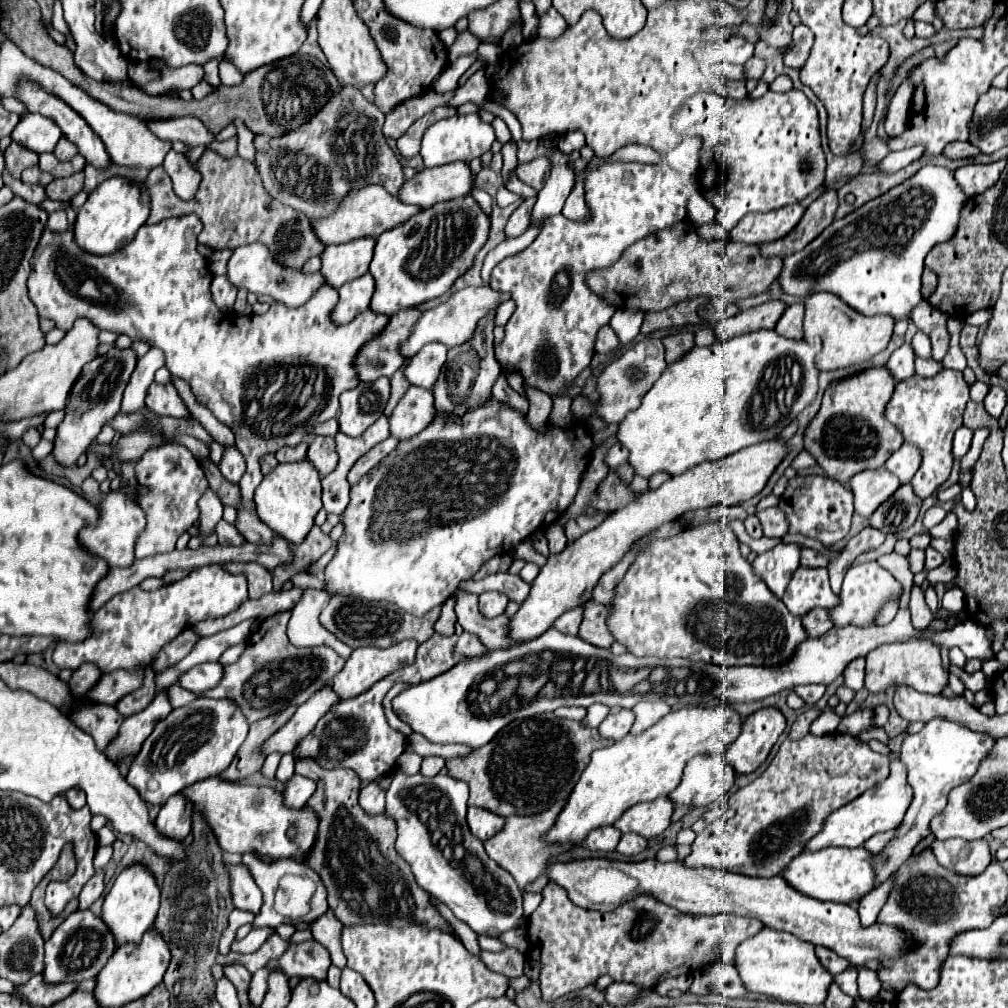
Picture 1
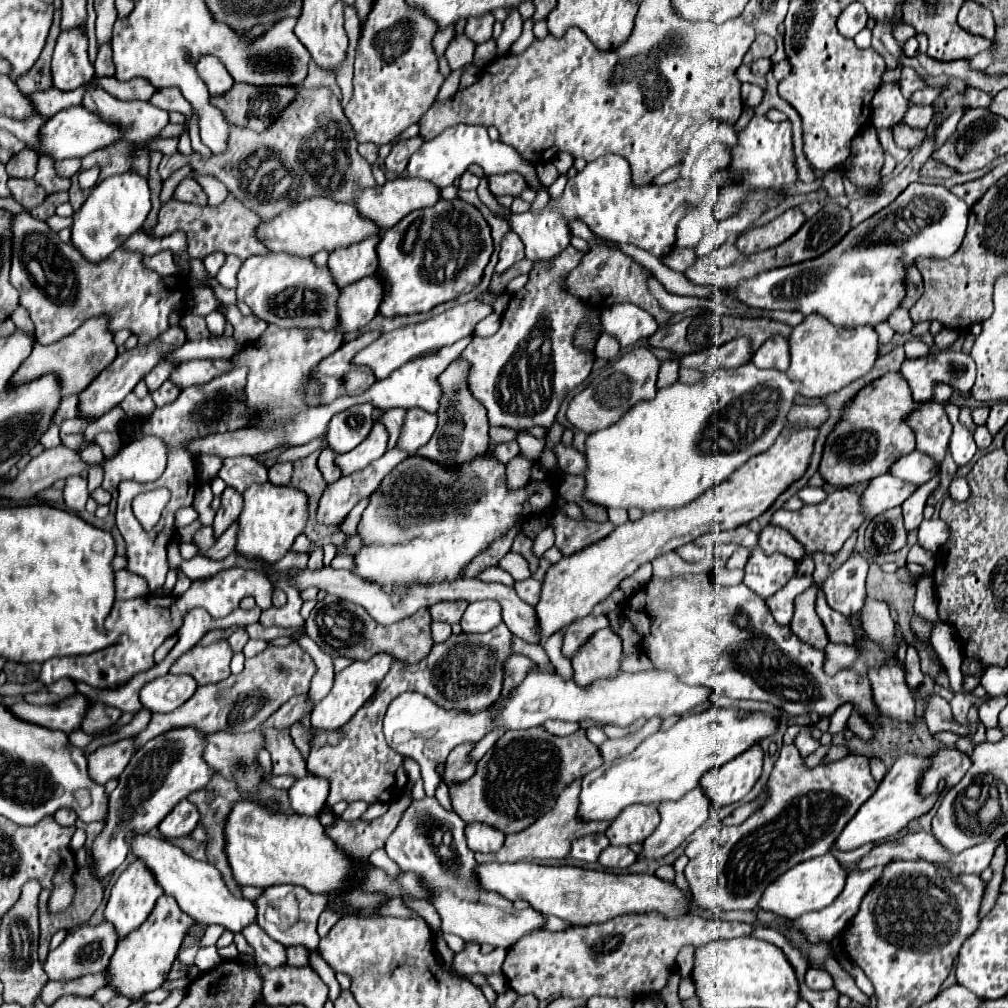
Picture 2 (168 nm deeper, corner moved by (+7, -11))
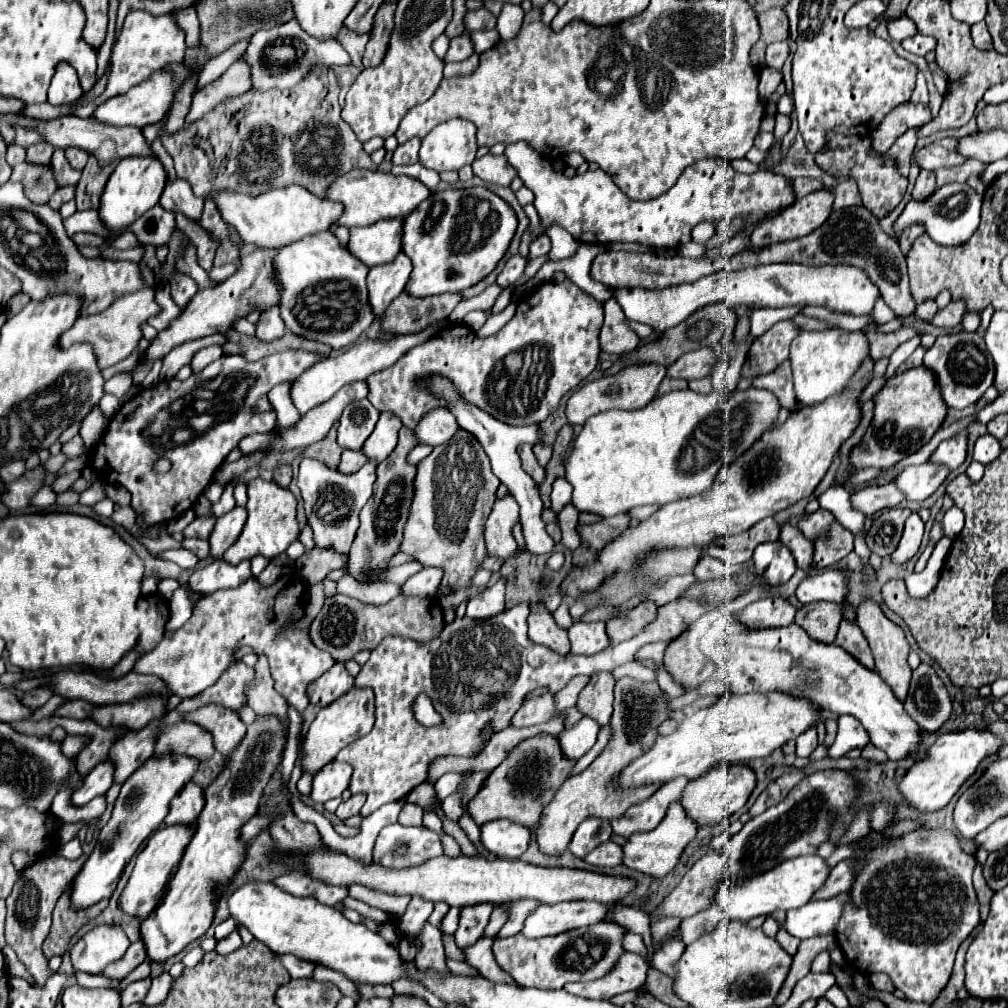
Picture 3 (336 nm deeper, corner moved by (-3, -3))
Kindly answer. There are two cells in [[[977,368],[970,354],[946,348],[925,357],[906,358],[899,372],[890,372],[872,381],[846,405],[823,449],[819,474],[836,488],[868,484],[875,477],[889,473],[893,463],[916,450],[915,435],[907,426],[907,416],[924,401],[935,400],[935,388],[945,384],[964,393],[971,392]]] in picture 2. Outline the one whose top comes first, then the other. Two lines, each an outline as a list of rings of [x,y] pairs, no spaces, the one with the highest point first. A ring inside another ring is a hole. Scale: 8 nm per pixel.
[[[946,348],[929,352],[925,357],[906,358],[901,364],[899,373],[909,384],[912,398],[916,401],[917,406],[924,401],[935,400],[935,388],[939,384],[945,384],[964,393],[971,392],[977,376],[977,368],[970,354],[962,350],[954,351],[954,349]]]
[[[890,372],[872,381],[846,405],[823,449],[819,474],[836,488],[868,484],[875,477],[889,473],[893,463],[916,450],[915,435],[907,426],[907,416],[916,409],[916,401],[906,379]]]

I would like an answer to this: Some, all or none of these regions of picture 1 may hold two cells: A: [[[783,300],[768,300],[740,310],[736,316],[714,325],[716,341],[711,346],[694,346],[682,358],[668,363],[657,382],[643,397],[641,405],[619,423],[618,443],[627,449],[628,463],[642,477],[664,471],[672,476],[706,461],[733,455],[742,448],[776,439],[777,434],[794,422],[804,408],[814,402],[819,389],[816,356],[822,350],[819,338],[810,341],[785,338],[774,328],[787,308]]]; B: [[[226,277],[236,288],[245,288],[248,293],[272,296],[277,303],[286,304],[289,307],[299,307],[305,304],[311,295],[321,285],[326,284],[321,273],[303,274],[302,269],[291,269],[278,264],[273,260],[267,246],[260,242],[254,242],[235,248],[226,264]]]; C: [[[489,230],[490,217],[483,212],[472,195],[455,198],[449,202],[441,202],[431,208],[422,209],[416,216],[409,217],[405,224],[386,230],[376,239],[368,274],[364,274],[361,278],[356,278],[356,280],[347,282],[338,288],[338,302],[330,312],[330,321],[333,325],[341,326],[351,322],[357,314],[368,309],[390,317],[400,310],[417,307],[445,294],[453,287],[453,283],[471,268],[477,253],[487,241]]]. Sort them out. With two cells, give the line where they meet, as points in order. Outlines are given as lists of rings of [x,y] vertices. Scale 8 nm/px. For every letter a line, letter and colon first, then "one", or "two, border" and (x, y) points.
A: two, border (773, 329), (760, 328), (716, 341)
B: one
C: two, border (368, 273), (374, 279), (374, 290), (369, 301), (369, 308)

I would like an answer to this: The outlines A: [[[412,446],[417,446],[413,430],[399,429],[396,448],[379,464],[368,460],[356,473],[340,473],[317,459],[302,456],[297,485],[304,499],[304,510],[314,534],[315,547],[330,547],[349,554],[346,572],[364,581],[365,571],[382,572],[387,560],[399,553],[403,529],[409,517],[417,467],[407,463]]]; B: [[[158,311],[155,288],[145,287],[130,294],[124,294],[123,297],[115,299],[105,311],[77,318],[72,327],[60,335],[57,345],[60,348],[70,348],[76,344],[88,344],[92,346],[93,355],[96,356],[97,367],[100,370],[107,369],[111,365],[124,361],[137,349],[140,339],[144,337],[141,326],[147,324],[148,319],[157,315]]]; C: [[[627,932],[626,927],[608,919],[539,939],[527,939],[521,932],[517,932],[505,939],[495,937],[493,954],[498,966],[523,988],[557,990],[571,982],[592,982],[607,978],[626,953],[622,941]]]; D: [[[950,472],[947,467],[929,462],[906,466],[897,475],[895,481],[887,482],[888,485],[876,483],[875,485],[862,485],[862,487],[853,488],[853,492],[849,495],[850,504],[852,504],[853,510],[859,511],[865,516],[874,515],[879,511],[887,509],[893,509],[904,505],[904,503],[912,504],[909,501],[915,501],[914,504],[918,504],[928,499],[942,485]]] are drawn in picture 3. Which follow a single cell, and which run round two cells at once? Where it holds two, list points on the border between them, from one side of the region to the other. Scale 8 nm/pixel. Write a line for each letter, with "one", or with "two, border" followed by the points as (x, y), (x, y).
A: two, border (377, 464), (372, 493), (359, 510), (358, 526), (349, 547), (349, 553)
B: one
C: one
D: two, border (893, 482), (900, 492), (906, 502)

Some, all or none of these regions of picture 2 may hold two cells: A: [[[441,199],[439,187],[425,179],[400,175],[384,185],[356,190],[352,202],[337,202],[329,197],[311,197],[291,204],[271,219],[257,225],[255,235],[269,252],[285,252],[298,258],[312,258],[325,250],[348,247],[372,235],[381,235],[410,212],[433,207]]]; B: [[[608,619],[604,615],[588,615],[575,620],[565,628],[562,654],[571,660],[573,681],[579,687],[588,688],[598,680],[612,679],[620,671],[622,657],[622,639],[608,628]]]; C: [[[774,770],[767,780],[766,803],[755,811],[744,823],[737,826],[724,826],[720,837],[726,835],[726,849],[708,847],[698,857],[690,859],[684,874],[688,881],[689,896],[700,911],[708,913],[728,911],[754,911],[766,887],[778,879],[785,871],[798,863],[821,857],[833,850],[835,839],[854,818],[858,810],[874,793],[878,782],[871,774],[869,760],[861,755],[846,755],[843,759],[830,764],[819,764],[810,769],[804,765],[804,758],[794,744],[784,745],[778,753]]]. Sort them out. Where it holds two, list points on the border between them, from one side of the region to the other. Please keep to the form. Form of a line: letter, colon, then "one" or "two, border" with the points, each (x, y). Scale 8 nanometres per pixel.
A: two, border (352, 202), (355, 210), (364, 218), (368, 218), (382, 232)
B: two, border (606, 627), (600, 628), (592, 634), (570, 659)
C: one

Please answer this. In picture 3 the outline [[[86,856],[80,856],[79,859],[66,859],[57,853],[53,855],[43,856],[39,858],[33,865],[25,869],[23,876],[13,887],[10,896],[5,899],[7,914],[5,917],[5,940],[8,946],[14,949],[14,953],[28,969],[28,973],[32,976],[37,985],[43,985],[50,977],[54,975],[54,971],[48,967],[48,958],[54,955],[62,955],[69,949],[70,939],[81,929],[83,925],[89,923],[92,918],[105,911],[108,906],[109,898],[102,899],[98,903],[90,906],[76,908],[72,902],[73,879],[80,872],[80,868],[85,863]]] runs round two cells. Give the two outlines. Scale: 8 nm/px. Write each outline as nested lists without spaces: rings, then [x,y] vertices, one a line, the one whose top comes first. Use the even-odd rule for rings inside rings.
[[[57,853],[39,858],[33,865],[25,869],[23,876],[13,887],[10,896],[5,899],[7,914],[5,917],[5,940],[8,946],[14,949],[14,953],[28,969],[37,985],[43,985],[54,971],[48,967],[48,958],[44,956],[43,943],[50,932],[53,909],[58,898],[66,890],[70,882],[73,882],[76,874],[85,863],[86,856],[79,859],[66,859]]]
[[[74,882],[68,884],[53,909],[50,932],[43,943],[44,956],[47,958],[65,953],[72,936],[108,906],[109,898],[105,898],[90,906],[76,908],[71,897],[73,885]]]

